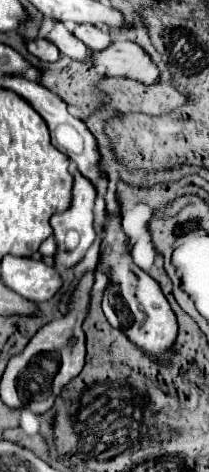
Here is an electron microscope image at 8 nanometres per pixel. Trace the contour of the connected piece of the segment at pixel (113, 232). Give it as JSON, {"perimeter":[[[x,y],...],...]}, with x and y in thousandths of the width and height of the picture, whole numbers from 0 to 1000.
{"perimeter":[[[502,451],[483,506],[531,523],[531,536],[483,544],[483,561],[502,566],[522,587],[522,604],[493,629],[493,663],[522,689],[608,706],[608,714],[627,714],[627,722],[646,722],[646,731],[665,731],[694,748],[722,748],[722,756],[761,756],[761,765],[799,765],[799,748],[818,744],[818,731],[837,727],[847,680],[751,595],[713,587],[703,578],[684,578],[636,557],[608,532],[608,498],[579,481],[569,451],[541,451],[541,456]]]}

